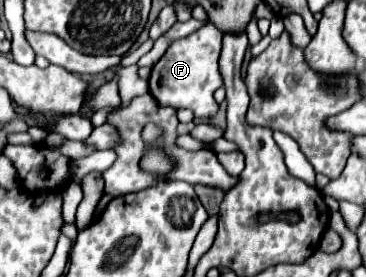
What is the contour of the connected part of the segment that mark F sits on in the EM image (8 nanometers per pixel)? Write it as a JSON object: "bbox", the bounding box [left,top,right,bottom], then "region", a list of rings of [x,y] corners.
{"bbox":[150,23,222,119],"region":[[[210,23],[202,25],[192,35],[170,43],[164,57],[152,69],[150,81],[150,95],[158,101],[160,107],[172,109],[190,109],[198,119],[212,119],[218,111],[218,103],[214,101],[212,93],[222,87],[220,71],[218,71],[218,57],[222,49],[222,37],[216,33],[216,27]]]}

